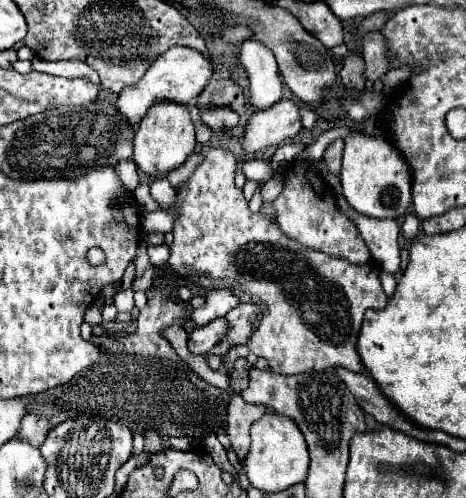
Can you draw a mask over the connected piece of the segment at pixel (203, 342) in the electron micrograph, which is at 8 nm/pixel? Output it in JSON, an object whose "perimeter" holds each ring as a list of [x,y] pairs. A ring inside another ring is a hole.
{"perimeter":[[[213,320],[209,326],[203,326],[201,330],[193,330],[193,336],[189,336],[189,352],[191,354],[207,354],[219,338],[225,334],[225,320]]]}

